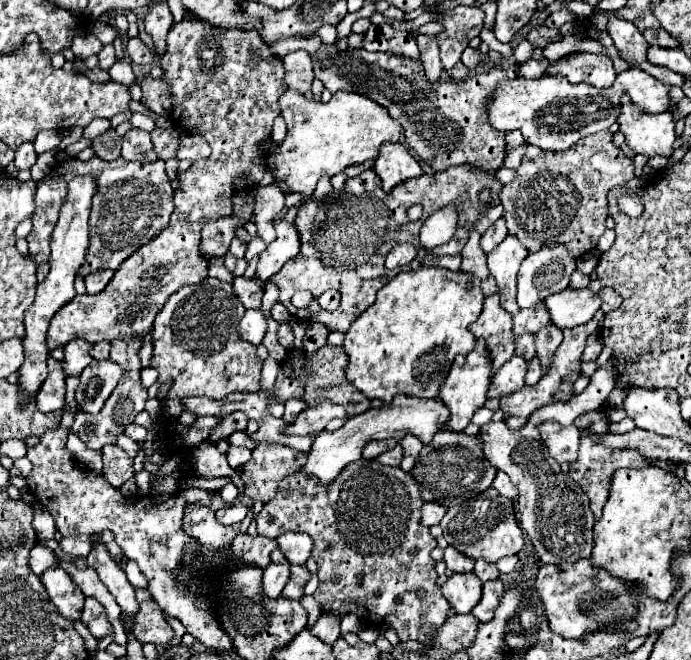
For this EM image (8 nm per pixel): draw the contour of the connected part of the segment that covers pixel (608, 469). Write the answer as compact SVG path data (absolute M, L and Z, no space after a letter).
M584 436L580 440L580 450L578 450L578 460L570 464L570 476L584 488L584 492L590 496L590 508L594 512L594 518L600 520L602 516L602 508L608 500L608 492L610 492L610 482L616 470L620 468L642 468L646 466L648 460L630 448L608 448L602 442L598 442L592 436Z

